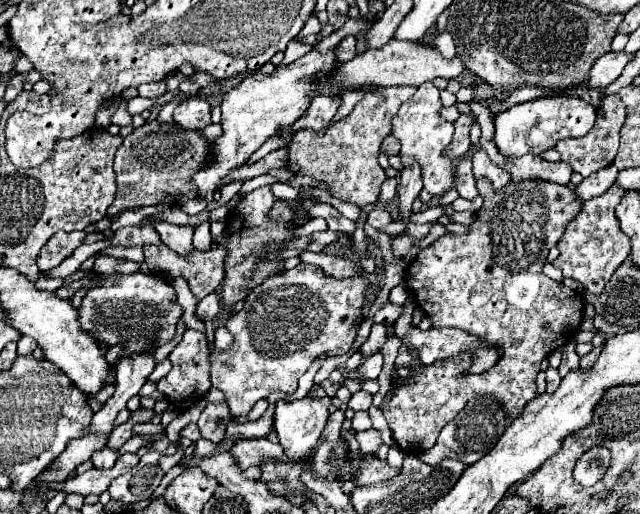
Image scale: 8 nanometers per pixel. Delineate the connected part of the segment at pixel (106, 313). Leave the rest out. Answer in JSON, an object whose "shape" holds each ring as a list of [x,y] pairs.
{"shape":[[[115,272],[109,276],[97,276],[97,284],[89,288],[81,300],[77,320],[83,326],[83,332],[95,334],[93,338],[101,348],[119,346],[123,350],[121,358],[127,358],[153,352],[173,340],[183,308],[177,302],[175,288],[165,278],[153,272]]]}

